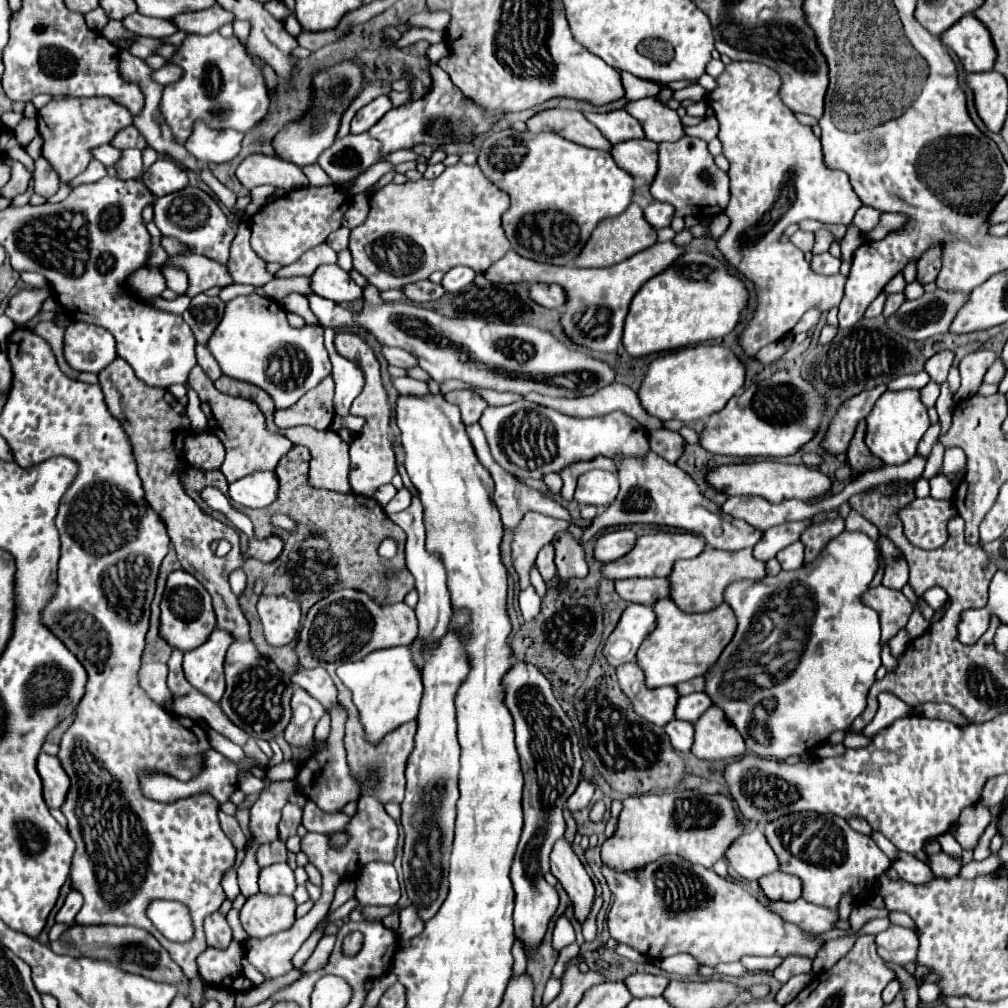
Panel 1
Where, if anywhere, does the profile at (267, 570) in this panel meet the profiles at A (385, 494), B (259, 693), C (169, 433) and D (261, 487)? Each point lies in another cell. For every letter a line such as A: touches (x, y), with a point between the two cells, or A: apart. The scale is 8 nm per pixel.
A: touches (378, 502)
B: touches (268, 658)
C: touches (244, 616)
D: touches (276, 494)

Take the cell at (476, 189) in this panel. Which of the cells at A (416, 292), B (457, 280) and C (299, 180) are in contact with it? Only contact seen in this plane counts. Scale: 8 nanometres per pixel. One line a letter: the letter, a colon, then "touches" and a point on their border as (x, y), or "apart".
A: touches (414, 282)
B: touches (461, 265)
C: apart

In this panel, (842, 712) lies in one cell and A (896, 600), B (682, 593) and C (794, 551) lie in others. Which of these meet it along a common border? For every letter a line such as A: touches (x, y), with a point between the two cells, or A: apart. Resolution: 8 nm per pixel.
A: touches (877, 615)
B: touches (740, 579)
C: touches (794, 569)

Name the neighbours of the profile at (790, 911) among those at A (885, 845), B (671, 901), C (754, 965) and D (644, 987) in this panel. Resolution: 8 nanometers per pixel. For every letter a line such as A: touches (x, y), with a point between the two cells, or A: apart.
A: apart
B: touches (789, 922)
C: apart
D: apart

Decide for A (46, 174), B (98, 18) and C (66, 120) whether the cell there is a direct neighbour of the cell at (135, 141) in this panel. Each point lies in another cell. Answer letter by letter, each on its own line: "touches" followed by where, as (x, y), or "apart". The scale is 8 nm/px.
A: apart
B: apart
C: touches (119, 131)

